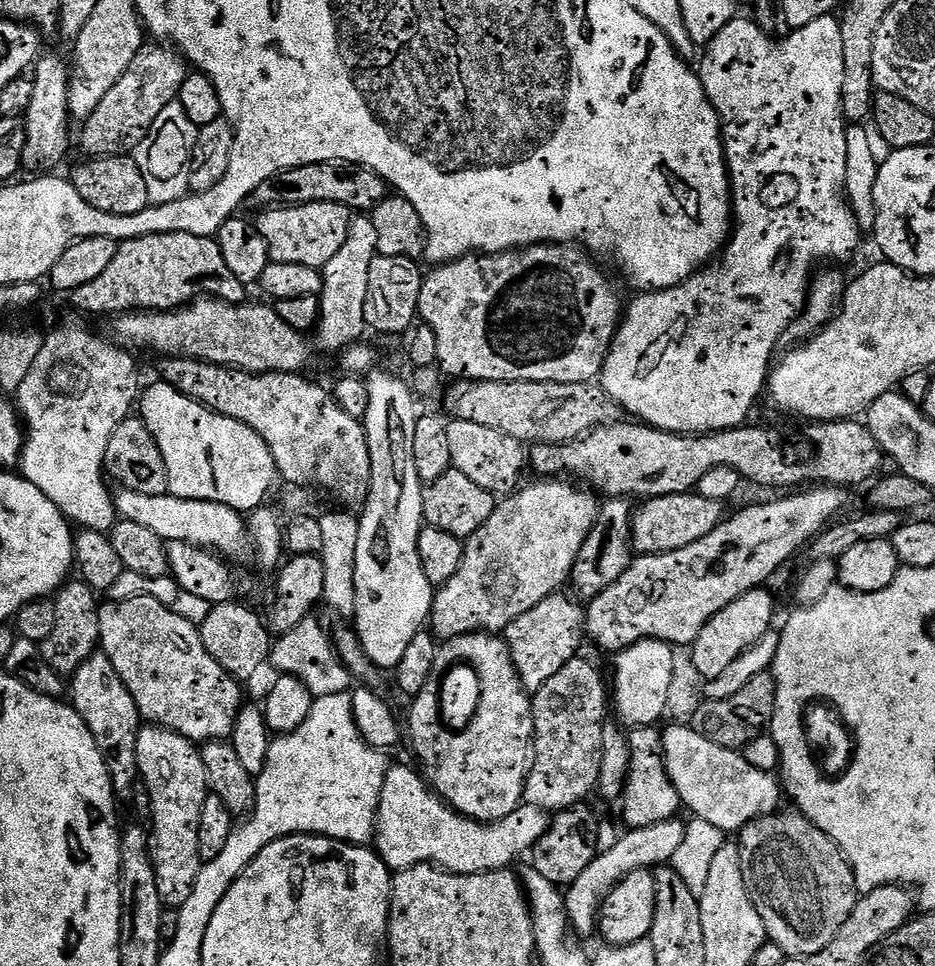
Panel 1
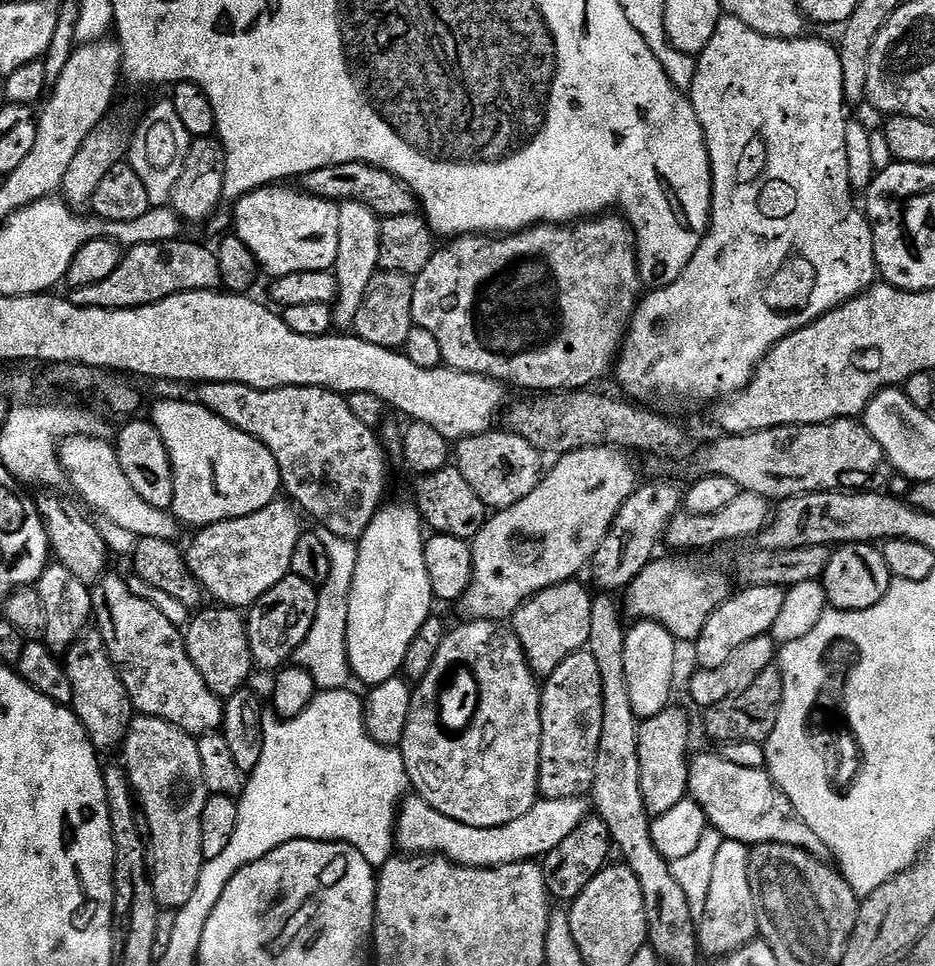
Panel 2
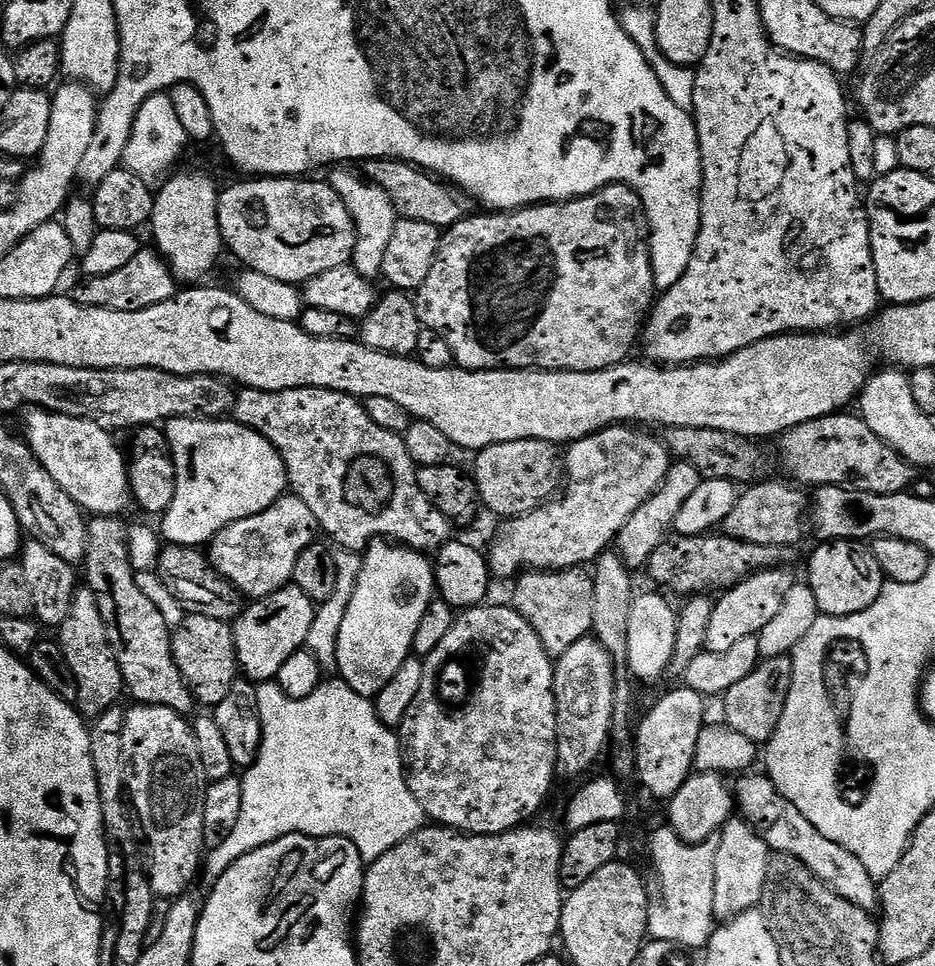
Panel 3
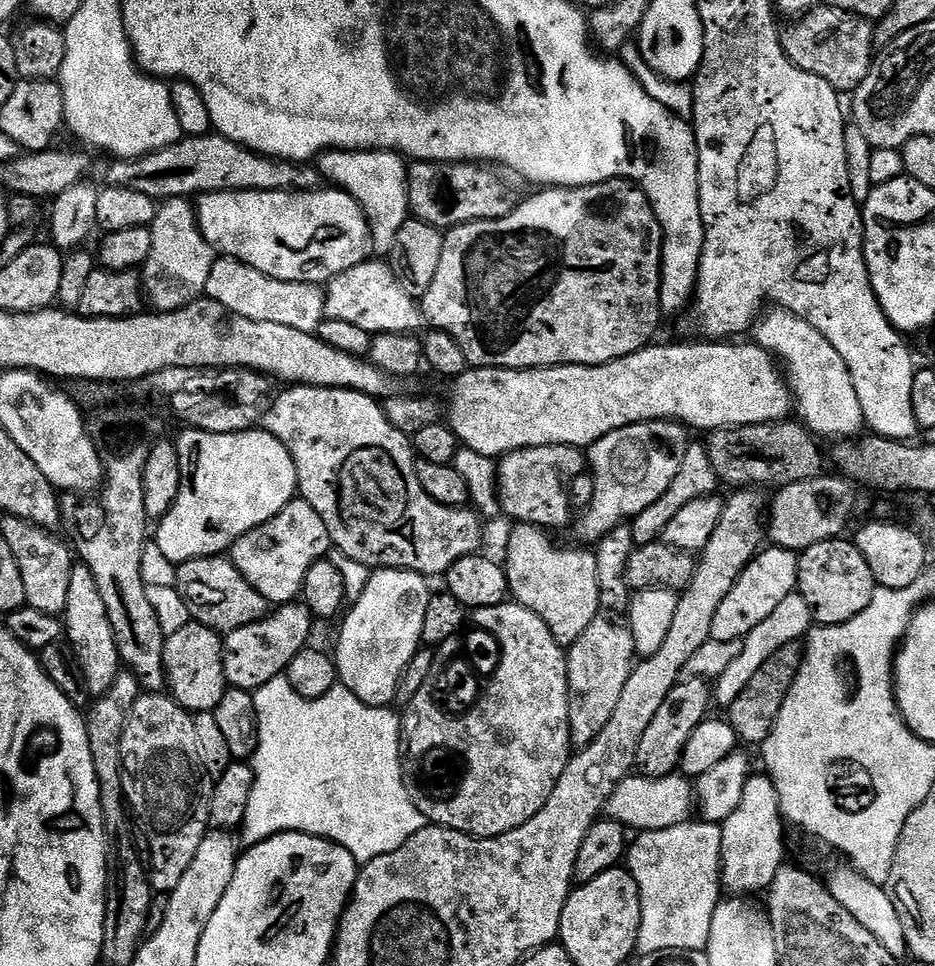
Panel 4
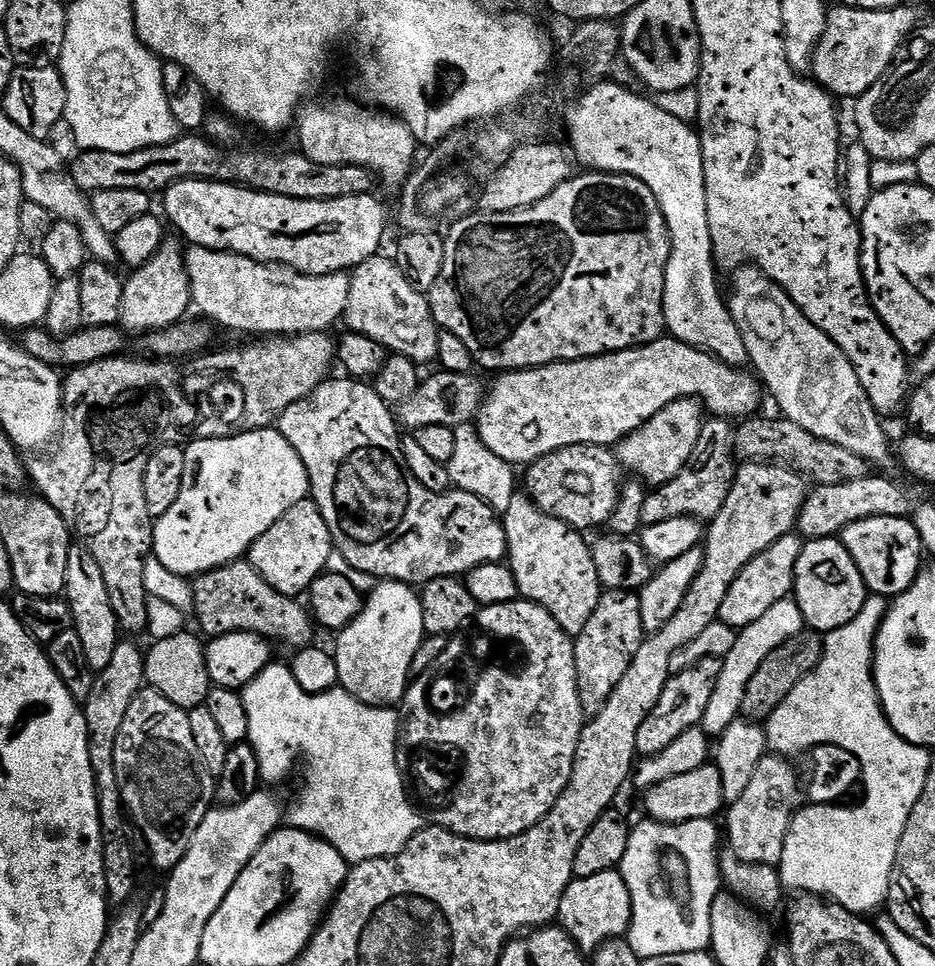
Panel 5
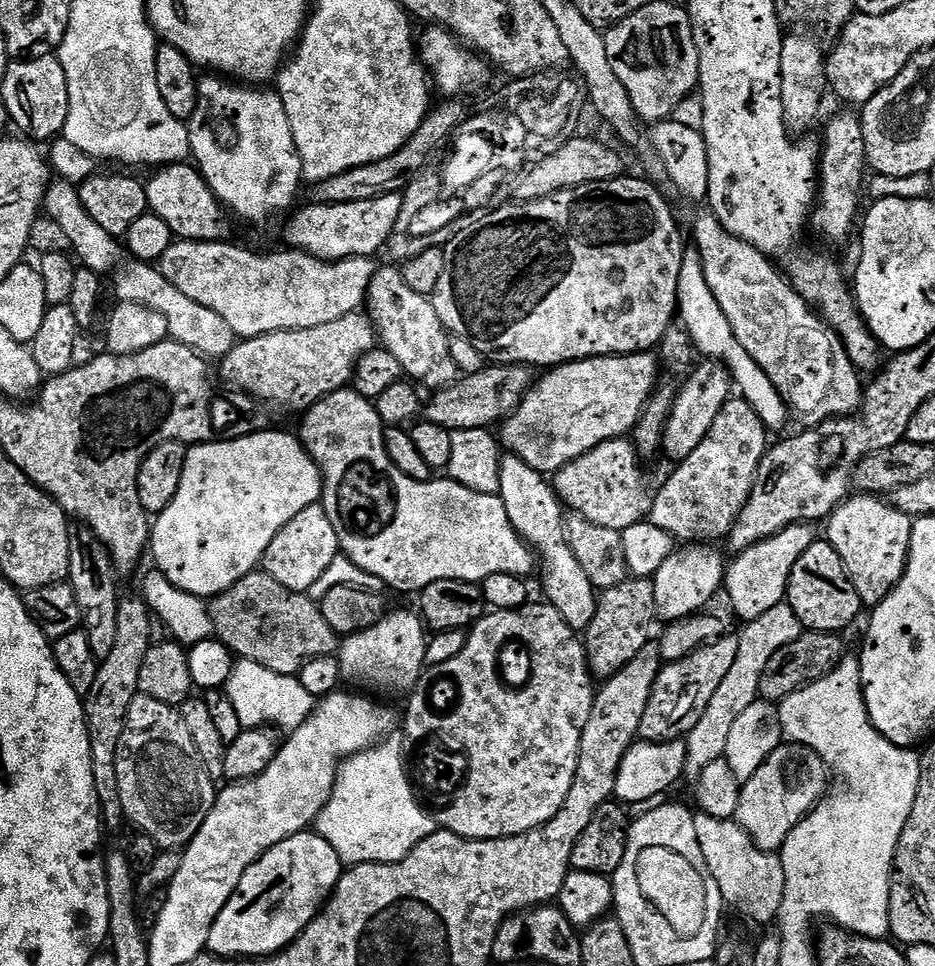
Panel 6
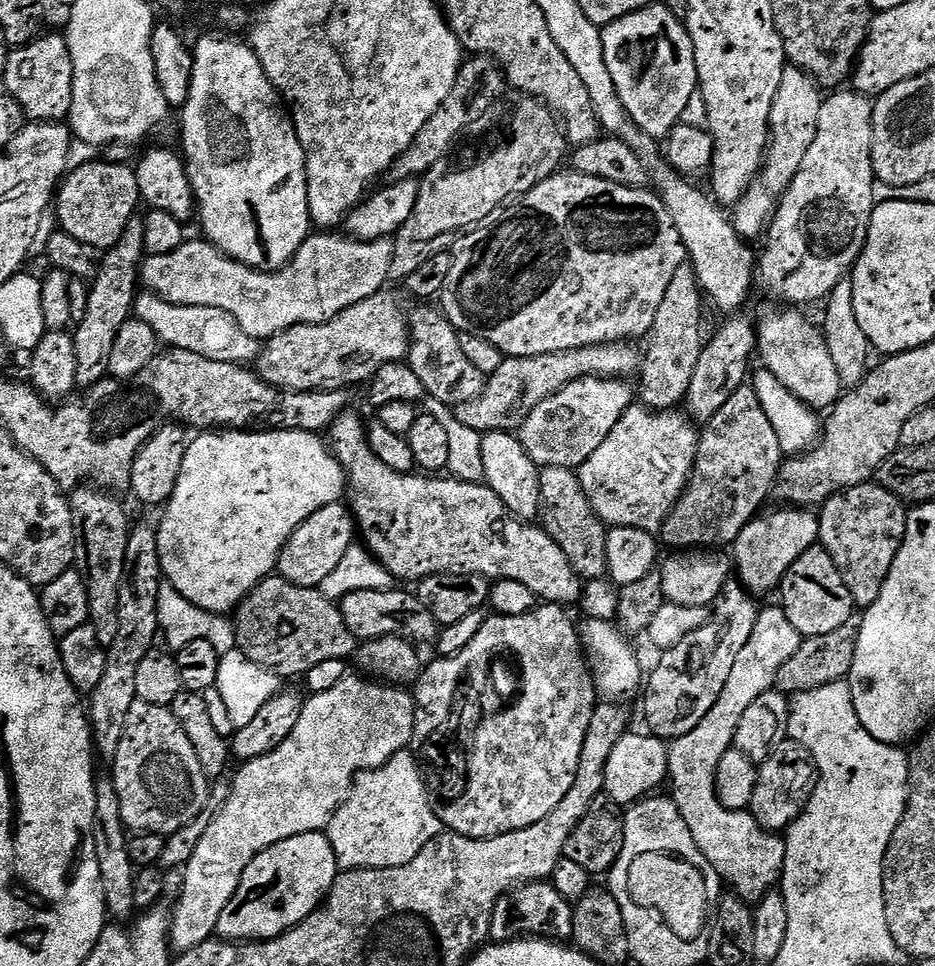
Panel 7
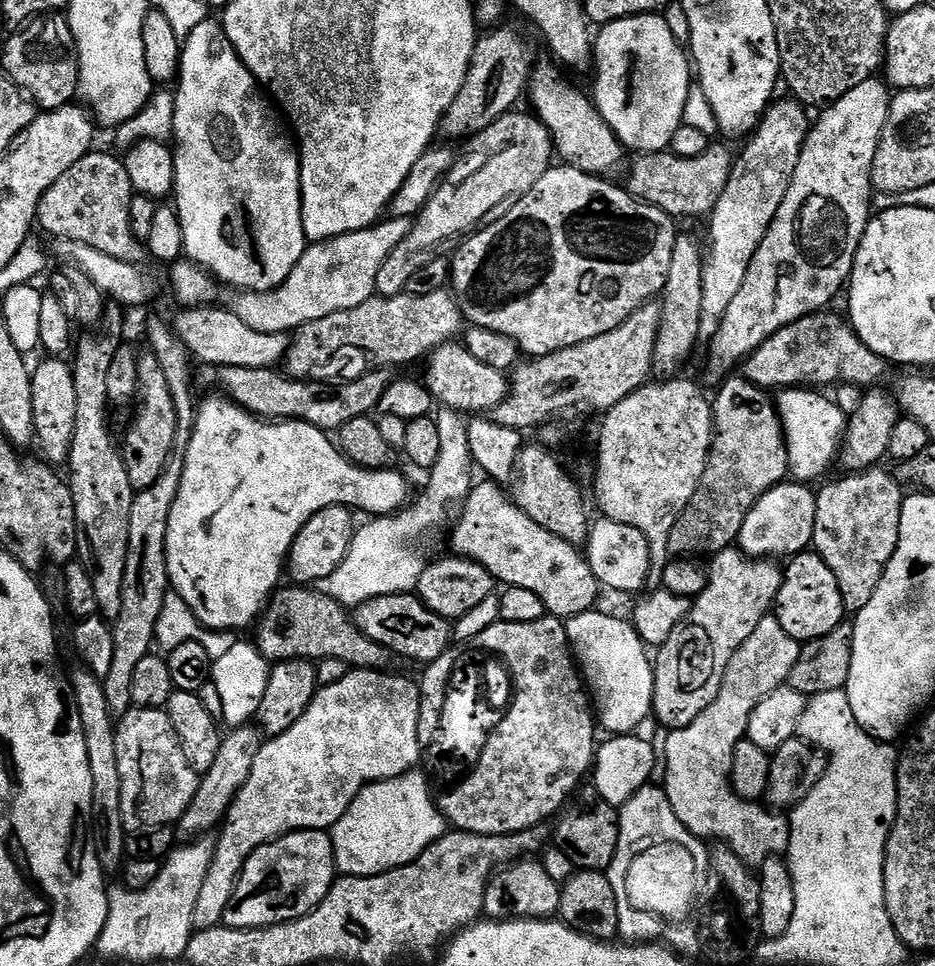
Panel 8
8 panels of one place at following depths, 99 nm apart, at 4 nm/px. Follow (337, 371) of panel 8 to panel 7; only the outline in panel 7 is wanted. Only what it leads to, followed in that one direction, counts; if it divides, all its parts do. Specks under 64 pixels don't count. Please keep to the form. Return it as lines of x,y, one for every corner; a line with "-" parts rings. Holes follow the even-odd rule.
381,290
362,302
354,302
342,314
321,324
299,324
290,330
269,336
254,361
254,371
270,386
295,392
329,392
344,390
347,384
360,384
371,381
372,375
384,364
399,364
408,355
410,343
410,320
404,317
400,304
387,291

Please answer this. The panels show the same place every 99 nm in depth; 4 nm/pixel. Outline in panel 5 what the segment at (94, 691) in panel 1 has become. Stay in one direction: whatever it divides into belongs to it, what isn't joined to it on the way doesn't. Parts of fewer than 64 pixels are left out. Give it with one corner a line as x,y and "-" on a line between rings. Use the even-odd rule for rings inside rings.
74,546
66,558
66,586
62,593
68,601
72,626
78,638
82,638
82,647
86,649
86,659
90,661
92,671
97,673
106,670
114,650
120,644
122,633
116,621
114,606
110,606
110,593
106,590
106,578
102,578
102,570
90,550
83,546

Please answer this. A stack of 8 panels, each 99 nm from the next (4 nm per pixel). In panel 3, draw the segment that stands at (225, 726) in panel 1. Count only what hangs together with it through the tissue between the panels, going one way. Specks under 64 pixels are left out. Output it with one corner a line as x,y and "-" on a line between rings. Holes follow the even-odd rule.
114,516
88,520
88,553
82,565
82,572
88,575
86,586
94,590
94,598
98,598
98,610
102,610
127,695
132,695
136,704
166,706
188,714
194,697
178,670
178,662
174,662
172,628
163,610
136,585
138,576
132,571
128,553
129,525
122,521

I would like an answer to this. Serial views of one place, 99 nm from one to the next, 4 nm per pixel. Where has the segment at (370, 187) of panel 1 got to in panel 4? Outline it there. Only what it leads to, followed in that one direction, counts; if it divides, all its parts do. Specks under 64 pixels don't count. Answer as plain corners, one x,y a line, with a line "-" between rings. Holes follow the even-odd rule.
431,160
408,164
409,213
443,232
470,221
505,217
525,199
527,190
527,181
502,164

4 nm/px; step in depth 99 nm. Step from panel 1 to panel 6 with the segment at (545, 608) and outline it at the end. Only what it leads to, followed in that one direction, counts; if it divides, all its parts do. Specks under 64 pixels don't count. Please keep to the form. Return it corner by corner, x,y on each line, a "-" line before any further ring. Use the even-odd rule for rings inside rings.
501,455
500,466
501,488
498,495
506,506
506,515
514,530
518,530
538,557
538,577
544,583
543,599
552,604
558,614
562,614
564,621
577,634
587,633
590,622
594,622
598,590
590,578
586,578
586,570
582,570
578,558
574,558
574,550
570,550
564,533
566,512
555,487
545,473
534,470
534,466
526,466
526,462
517,456

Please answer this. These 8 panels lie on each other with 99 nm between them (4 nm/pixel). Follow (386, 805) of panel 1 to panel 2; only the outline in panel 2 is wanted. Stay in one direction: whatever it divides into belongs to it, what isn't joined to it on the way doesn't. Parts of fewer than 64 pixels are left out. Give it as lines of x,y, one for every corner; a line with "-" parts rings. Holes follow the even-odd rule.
415,794
405,795
397,813
396,813
396,848
404,854
441,854
447,856
448,859
455,861
456,864
470,866
471,868
496,868
502,864
513,864
522,860
536,860
548,855
550,850
554,850
554,846
558,846
558,842
562,842
575,829
580,826
584,819
590,815
590,804
584,796
572,798
550,798
537,799
534,806
530,806
530,810
526,810
526,814
522,814
522,818
514,818
514,822
506,822
506,826
490,826
489,828
479,828
478,826
466,826
466,822
454,822
454,818
446,818
446,814
438,814
438,810
434,810
434,806
430,806
430,802
426,802
420,796

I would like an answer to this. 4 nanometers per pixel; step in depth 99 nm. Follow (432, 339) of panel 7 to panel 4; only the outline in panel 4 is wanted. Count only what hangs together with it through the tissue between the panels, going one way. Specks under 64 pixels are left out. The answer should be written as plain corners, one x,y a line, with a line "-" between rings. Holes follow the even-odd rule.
380,258
363,260
358,266
350,266
350,270
342,270
342,274
328,281
324,293
324,315
330,320
350,322
373,334
416,334
422,325
422,308
417,297
402,290
402,282
394,278
394,270

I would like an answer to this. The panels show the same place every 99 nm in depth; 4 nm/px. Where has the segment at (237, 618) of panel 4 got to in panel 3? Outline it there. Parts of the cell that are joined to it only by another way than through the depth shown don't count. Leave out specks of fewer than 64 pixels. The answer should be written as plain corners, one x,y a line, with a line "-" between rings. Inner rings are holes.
168,544
160,549
156,572
164,588
176,600
193,604
193,609
206,612
210,618
235,621
242,611
242,597
229,580
222,578
200,548
184,548
180,544
-
241,603
241,604
240,604

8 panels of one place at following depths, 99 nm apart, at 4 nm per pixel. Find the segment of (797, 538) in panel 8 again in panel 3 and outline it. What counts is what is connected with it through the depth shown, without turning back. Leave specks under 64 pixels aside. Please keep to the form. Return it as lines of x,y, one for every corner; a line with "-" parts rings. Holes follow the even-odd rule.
787,567
767,568
765,572
756,572
747,576
741,584
727,589
712,606
710,627
706,630
705,649
710,652
731,650
741,638
759,636
767,624
778,614
786,594
790,594
794,577

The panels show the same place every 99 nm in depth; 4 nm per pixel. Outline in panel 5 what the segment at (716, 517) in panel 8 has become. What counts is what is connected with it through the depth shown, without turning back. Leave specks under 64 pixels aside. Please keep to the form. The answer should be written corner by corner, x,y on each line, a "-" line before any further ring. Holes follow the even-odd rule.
724,418
709,419
700,432
698,446
694,446
694,454
690,454
688,465
673,480
647,493
641,518
644,526
683,516
710,522
718,510
722,510
722,502
726,502
726,494
730,494
738,467
734,459
734,428
728,424
731,423

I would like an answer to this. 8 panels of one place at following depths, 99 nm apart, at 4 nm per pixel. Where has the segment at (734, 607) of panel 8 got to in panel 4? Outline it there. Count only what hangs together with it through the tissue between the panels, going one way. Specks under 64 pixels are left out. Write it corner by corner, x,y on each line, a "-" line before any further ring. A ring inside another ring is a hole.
681,680
666,694
666,702
654,714
646,734
642,734
642,742
638,742
636,768
639,775
650,778
671,776
679,769
680,759
686,750
686,742
690,742
690,734
709,715
708,703
714,700
714,692
706,680

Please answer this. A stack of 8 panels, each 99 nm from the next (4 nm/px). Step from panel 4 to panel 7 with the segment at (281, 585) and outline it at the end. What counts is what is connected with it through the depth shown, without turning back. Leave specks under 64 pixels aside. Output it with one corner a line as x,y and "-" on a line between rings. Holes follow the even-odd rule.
340,502
326,506
322,510
310,514
310,518
306,518
306,522
302,522
297,526
294,534
284,544
284,549
280,551
278,557
279,575
283,576
285,580
289,580
294,586
319,588
322,582
326,582
326,577
338,566
338,562
342,562
342,557
346,554
346,550
350,550
353,542
354,521
351,511

